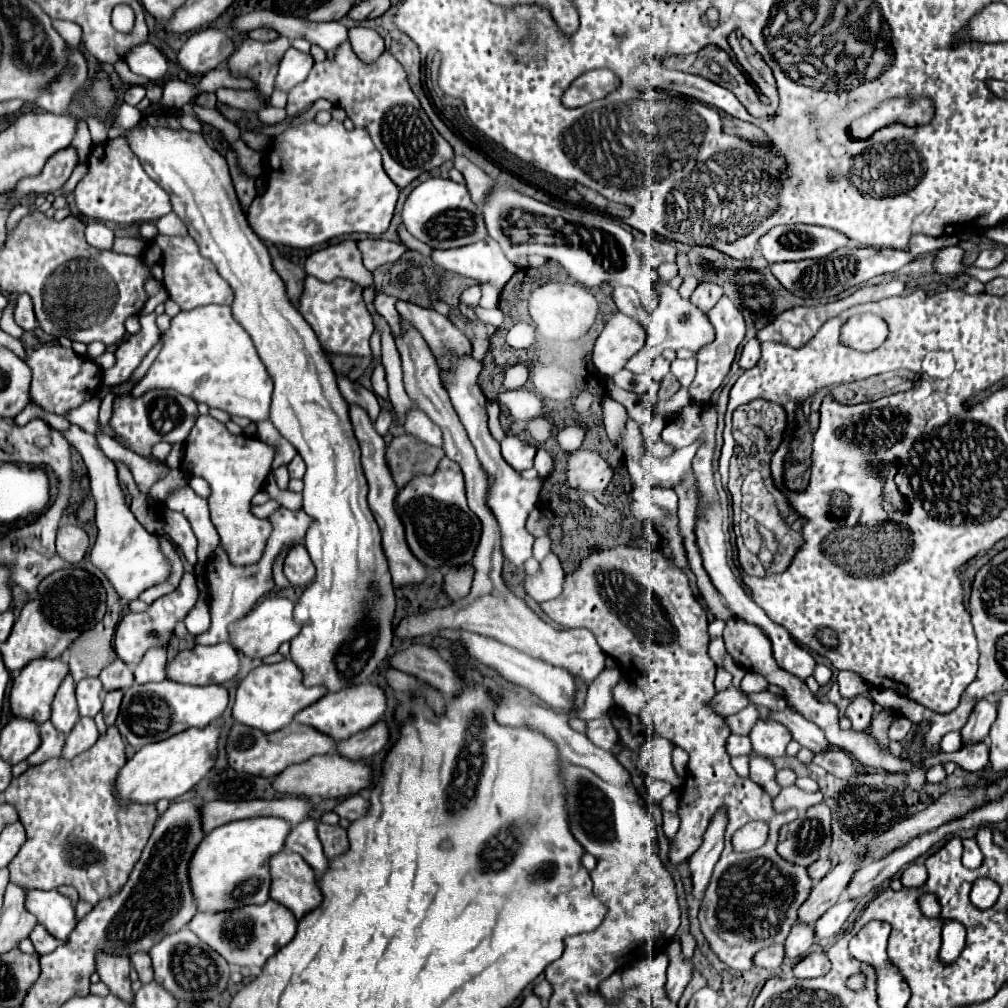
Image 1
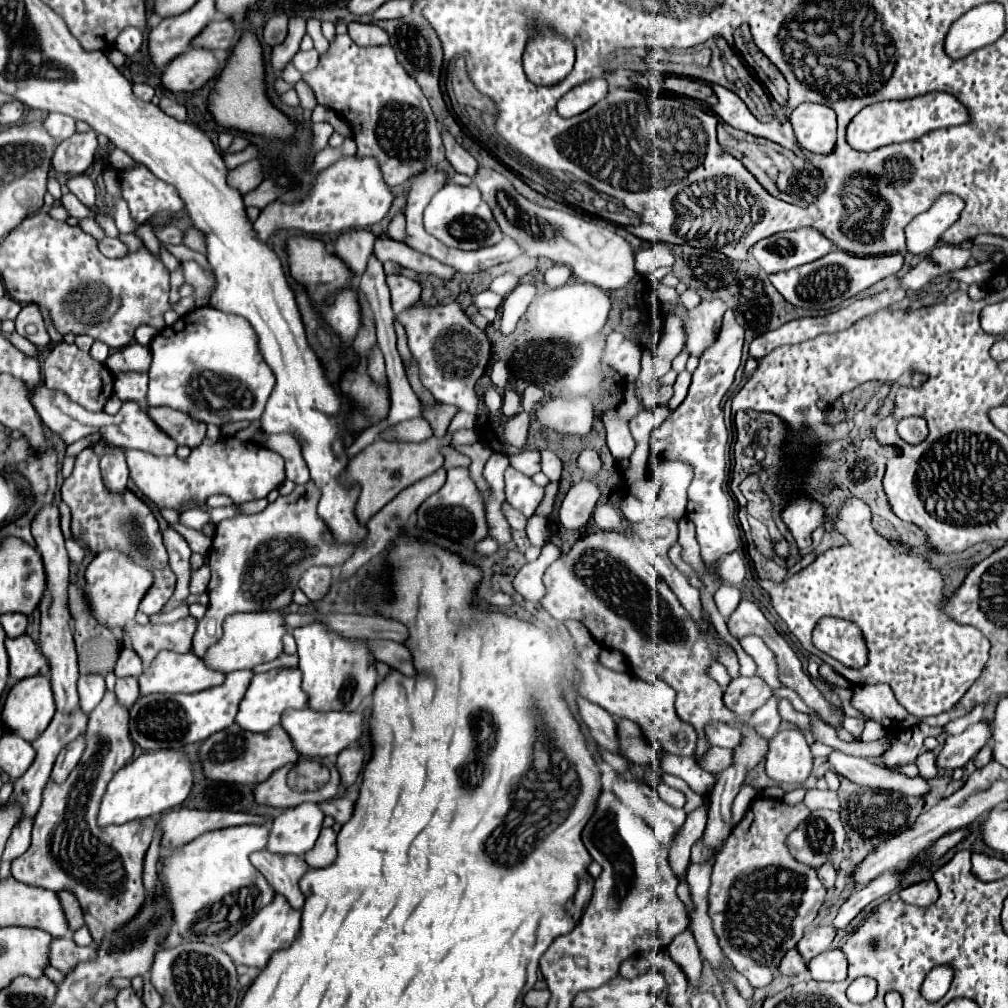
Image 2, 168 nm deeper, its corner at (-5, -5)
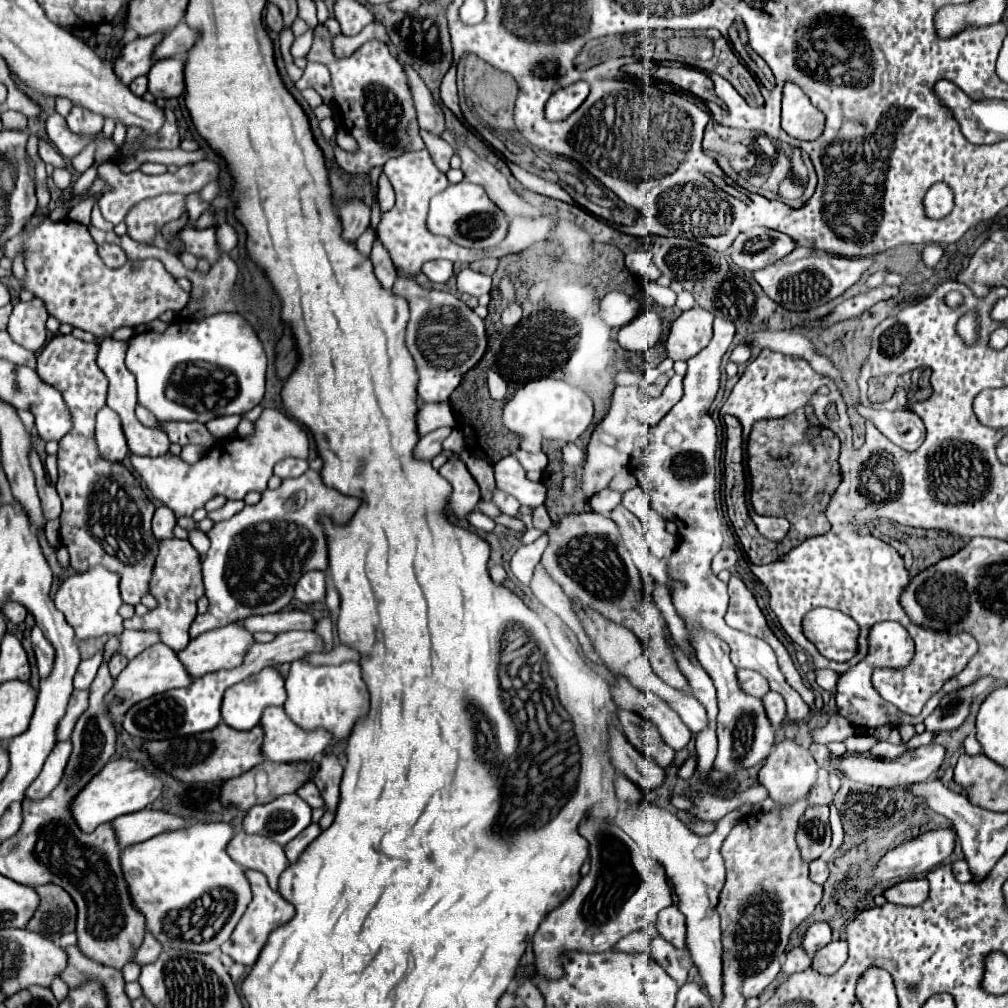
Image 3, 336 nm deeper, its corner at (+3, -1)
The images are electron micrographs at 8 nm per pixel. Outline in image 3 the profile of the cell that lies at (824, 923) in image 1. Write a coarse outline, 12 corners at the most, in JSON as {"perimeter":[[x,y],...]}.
{"perimeter":[[937,829],[889,851],[877,881],[935,869],[955,849],[955,829]]}

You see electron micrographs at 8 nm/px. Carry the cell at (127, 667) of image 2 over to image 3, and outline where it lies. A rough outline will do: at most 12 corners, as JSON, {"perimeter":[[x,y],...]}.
{"perimeter":[[157,631],[121,633],[119,651],[131,659],[159,643]]}

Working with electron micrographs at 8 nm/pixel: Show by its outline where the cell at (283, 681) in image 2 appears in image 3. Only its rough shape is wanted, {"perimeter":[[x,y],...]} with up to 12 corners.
{"perimeter":[[265,667],[225,691],[221,715],[233,729],[259,723],[285,703],[285,679]]}

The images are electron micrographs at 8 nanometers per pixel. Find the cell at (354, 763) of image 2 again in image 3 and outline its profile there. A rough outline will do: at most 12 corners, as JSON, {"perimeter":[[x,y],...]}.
{"perimeter":[[325,755],[313,775],[325,809],[339,805],[343,767],[335,755]]}

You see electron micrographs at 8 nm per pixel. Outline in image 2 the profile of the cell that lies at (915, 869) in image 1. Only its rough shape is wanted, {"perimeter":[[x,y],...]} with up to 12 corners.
{"perimeter":[[933,879],[899,891],[899,897],[917,907],[929,907],[939,891]]}

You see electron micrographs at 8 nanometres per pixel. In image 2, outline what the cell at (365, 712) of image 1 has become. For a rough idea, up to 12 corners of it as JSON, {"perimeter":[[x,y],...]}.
{"perimeter":[[287,711],[303,757],[337,757],[365,729],[361,711]]}

